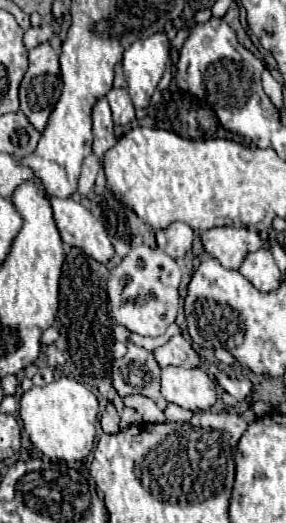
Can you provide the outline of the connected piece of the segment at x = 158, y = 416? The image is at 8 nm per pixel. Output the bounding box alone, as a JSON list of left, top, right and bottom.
[124,395,164,423]

